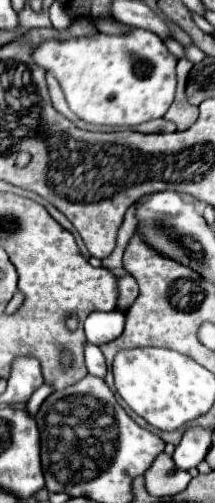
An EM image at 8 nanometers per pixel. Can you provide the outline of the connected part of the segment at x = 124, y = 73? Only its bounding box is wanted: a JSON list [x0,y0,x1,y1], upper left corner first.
[32,29,178,127]

